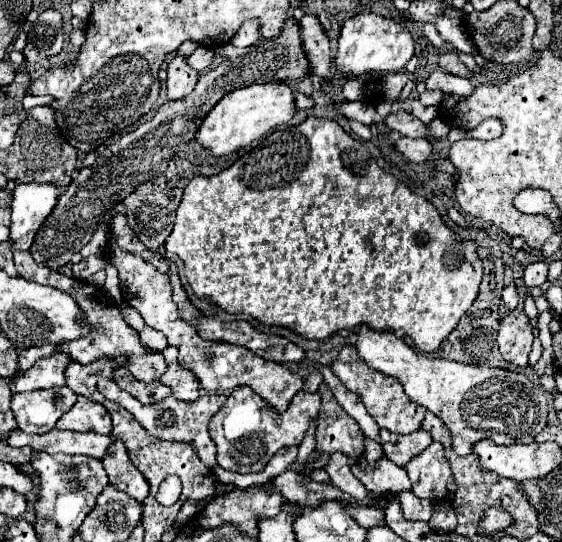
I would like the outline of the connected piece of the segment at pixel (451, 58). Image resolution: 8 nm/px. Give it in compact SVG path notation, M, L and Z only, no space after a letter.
M436 49L438 51L438 55L440 55L440 61L438 61L438 65L442 67L442 69L446 69L448 73L454 73L454 75L462 75L462 77L470 77L470 69L458 59L458 55L456 55L456 51L442 51L442 49Z

